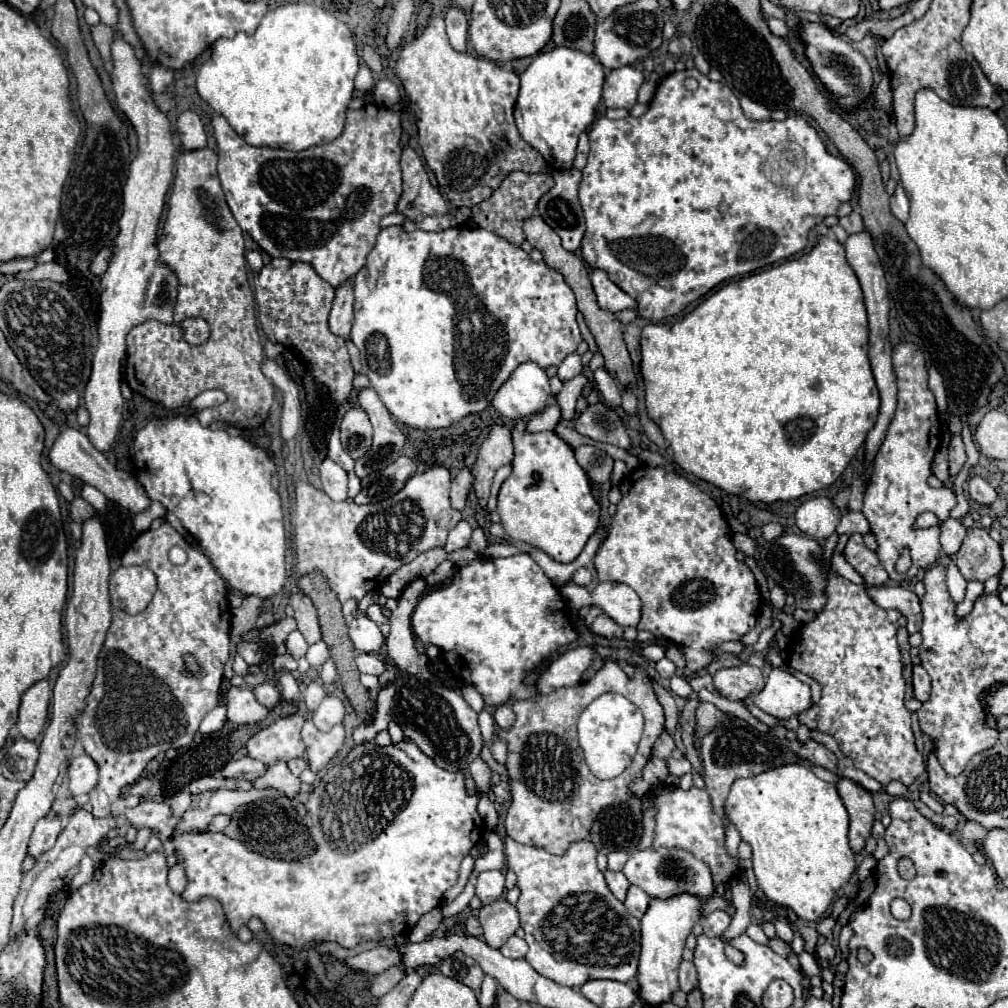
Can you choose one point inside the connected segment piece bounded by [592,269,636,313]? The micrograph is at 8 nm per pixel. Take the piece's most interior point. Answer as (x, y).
(610, 297)

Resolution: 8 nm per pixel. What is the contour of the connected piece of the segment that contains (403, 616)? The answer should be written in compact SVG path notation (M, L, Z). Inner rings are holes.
M416 579L400 595L398 607L390 615L390 635L386 637L386 655L394 661L402 675L430 681L432 679L430 659L416 649L410 625L412 611L424 591L426 591L424 579Z

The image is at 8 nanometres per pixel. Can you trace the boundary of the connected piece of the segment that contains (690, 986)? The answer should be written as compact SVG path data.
M682 961L680 963L680 973L678 973L678 981L680 981L680 989L684 993L690 993L698 987L698 973L692 961Z

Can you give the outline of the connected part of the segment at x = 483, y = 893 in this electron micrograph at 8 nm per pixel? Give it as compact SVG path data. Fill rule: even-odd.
M482 871L476 879L476 897L482 905L488 905L504 895L504 873L502 871Z

